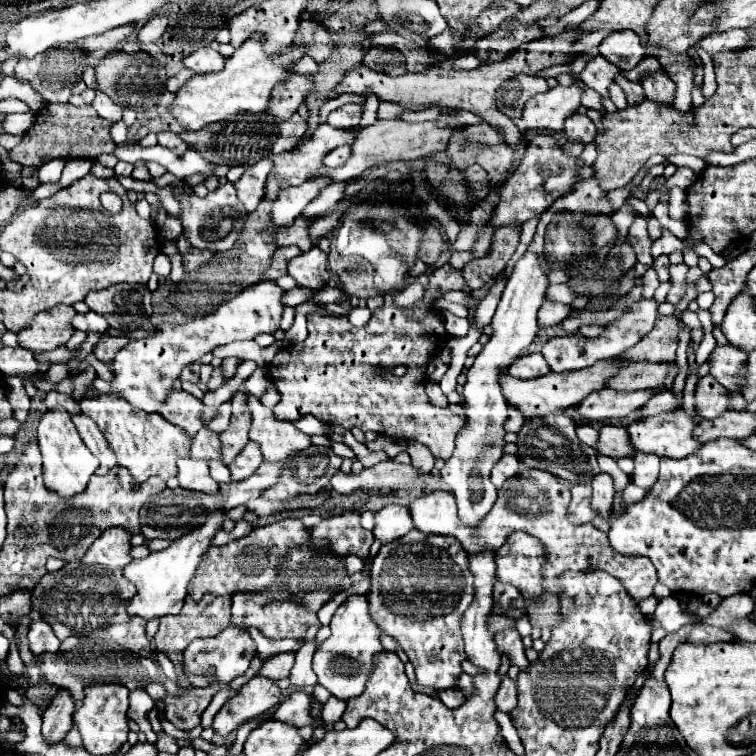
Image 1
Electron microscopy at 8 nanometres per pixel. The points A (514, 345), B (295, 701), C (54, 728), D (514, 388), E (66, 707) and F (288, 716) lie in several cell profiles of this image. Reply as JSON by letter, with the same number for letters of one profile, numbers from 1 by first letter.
{"A":1,"B":2,"C":3,"D":4,"E":3,"F":2}

